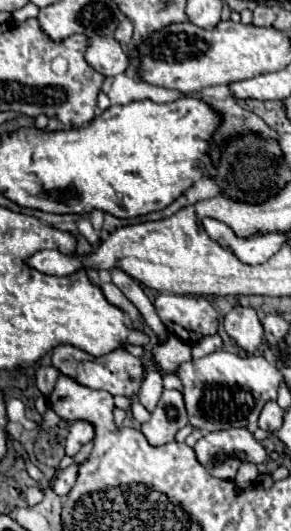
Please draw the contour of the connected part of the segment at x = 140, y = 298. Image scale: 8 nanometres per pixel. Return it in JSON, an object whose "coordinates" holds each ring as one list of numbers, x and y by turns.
{"coordinates":[[113,269,113,271,109,271,109,273,111,273,113,283,115,283,115,285,125,293,125,297,141,311,145,323,153,329,153,333,155,333,159,339,165,339,169,333,167,333,167,329,163,327,163,323,159,321,159,317,157,317,151,301,147,299,145,291,141,289,141,285,139,285,135,279,131,279,129,275,125,275,121,269]]}

